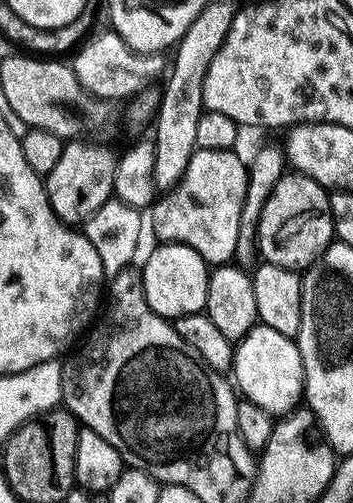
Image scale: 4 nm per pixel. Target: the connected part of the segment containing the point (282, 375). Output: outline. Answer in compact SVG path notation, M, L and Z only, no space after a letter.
M259 323L233 346L233 351L232 381L245 400L264 407L271 415L285 415L299 408L304 397L304 367L295 338Z

